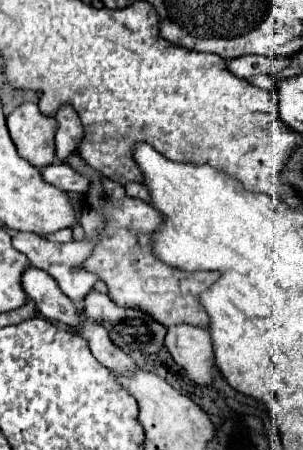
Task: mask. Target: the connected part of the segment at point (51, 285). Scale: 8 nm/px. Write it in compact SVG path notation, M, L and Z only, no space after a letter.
M26 267L22 273L22 289L26 291L28 299L36 303L38 313L42 313L46 319L56 321L60 325L70 327L74 323L74 303L58 291L58 285L54 279L36 267Z

